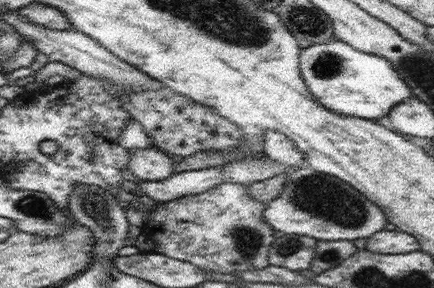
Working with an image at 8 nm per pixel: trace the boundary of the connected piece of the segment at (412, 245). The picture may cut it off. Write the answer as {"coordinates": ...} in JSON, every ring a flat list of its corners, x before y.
{"coordinates":[[380,230,366,240,365,248,370,252,382,254,407,253,418,250,418,240,410,234,396,232,396,230]]}

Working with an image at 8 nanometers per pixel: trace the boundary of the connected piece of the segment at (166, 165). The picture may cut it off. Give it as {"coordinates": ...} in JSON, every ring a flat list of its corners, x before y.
{"coordinates":[[156,146,129,150,127,168,140,180,164,180,172,176,176,160]]}

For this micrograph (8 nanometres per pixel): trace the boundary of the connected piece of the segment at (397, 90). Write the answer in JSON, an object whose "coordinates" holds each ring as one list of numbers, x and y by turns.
{"coordinates":[[341,40,314,44,302,49,299,62,302,80,308,90,326,107,338,114,377,120,390,109,413,96,413,92,384,57,360,52]]}

